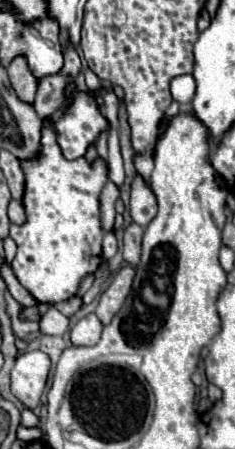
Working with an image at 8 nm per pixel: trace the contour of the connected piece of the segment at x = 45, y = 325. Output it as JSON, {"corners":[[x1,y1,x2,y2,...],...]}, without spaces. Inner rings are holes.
{"corners":[[51,307,41,319,41,333,45,335,63,335,69,329,69,319]]}

